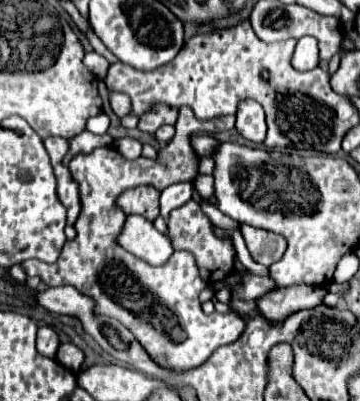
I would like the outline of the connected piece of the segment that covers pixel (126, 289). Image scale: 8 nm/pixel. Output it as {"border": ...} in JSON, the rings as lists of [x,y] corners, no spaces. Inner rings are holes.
{"border":[[[176,136],[158,152],[158,156],[158,160],[122,160],[122,154],[112,146],[96,148],[92,154],[78,154],[68,164],[74,180],[80,184],[82,198],[82,214],[74,224],[78,236],[74,242],[70,240],[64,244],[58,262],[46,264],[40,260],[26,260],[22,266],[28,276],[40,276],[48,286],[76,286],[82,294],[94,300],[96,316],[120,320],[158,366],[186,372],[202,366],[218,346],[234,342],[242,334],[244,320],[234,312],[212,312],[210,316],[202,312],[198,294],[202,292],[204,282],[190,252],[178,250],[166,264],[150,266],[116,242],[126,220],[126,214],[116,208],[116,196],[126,188],[140,184],[152,182],[152,186],[164,190],[170,184],[190,182],[196,176],[198,156],[190,146],[190,138]]]}

